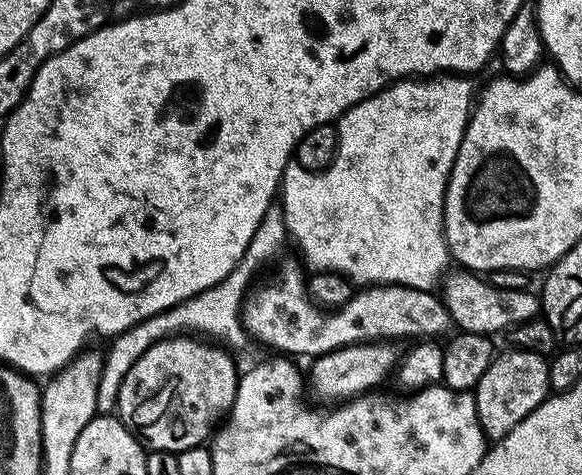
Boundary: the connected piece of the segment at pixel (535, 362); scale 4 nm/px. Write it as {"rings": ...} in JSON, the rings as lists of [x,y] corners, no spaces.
{"rings":[[[511,347],[508,350],[508,353],[500,352],[496,356],[489,371],[481,375],[473,390],[483,435],[491,443],[509,435],[509,431],[513,431],[513,427],[517,427],[525,415],[529,415],[549,396],[548,358],[524,349]]]}

